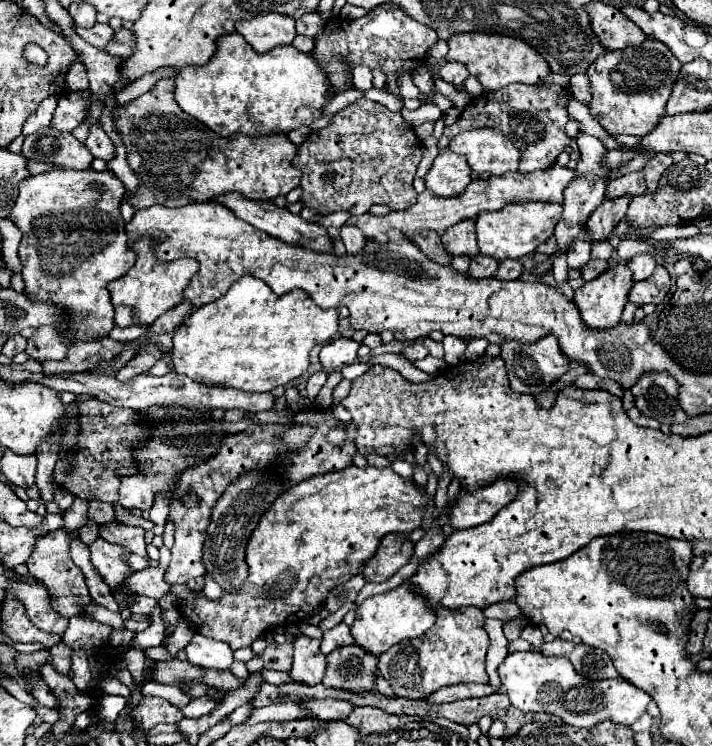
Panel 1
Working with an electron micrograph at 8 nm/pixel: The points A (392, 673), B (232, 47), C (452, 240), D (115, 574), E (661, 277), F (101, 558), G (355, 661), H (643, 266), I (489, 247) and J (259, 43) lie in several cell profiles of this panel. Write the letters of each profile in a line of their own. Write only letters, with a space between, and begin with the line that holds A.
A
B
C
D F
E
G
H
I
J

